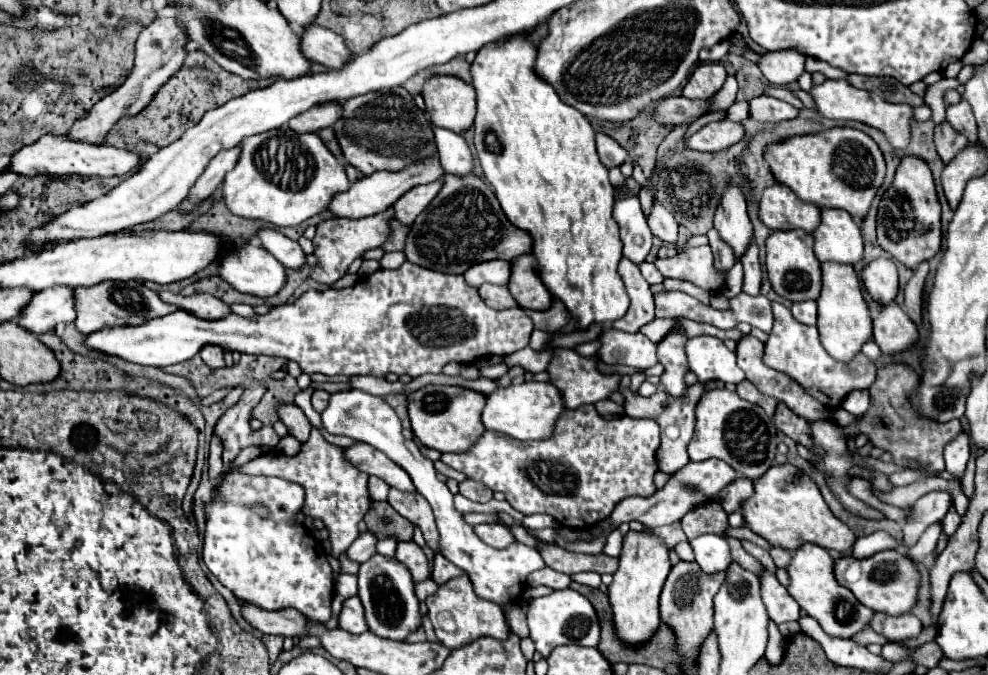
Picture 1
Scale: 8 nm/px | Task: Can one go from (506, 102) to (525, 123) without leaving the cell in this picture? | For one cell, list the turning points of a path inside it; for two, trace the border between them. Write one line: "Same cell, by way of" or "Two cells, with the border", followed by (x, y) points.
Same cell, by way of (516, 114)

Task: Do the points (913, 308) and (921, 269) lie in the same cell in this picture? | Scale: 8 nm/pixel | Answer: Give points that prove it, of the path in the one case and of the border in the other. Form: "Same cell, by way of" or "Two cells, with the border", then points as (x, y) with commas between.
Same cell, by way of (913, 289)

